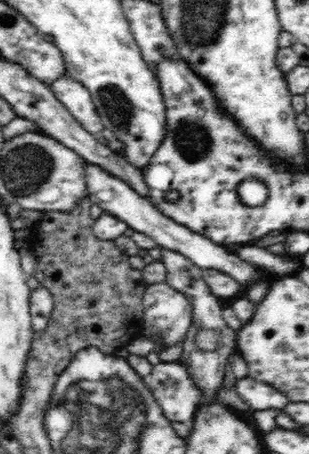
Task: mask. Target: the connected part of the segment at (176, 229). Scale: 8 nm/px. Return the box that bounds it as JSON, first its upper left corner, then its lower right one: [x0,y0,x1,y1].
[85,163,264,285]

